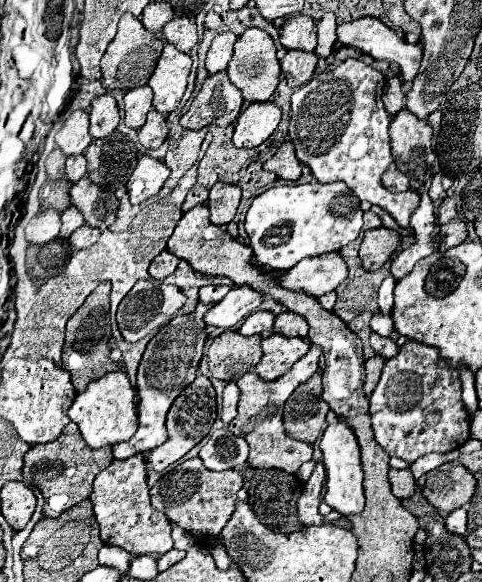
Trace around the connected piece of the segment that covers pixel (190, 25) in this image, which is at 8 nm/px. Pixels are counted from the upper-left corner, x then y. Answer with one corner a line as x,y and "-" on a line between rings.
179,16
167,22
163,28
163,34
165,34
165,40
175,44
177,50
181,52
191,52
191,48
197,44
195,22
187,16

